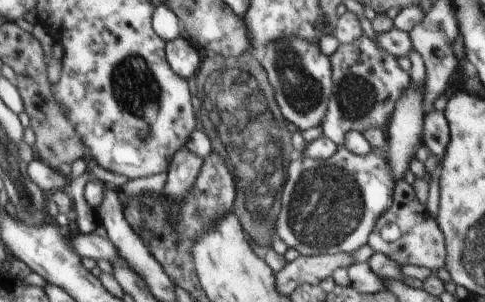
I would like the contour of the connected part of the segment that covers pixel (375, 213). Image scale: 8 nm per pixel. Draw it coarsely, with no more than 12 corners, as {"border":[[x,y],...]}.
{"border":[[385,150],[286,170],[276,238],[355,252],[393,202]]}

